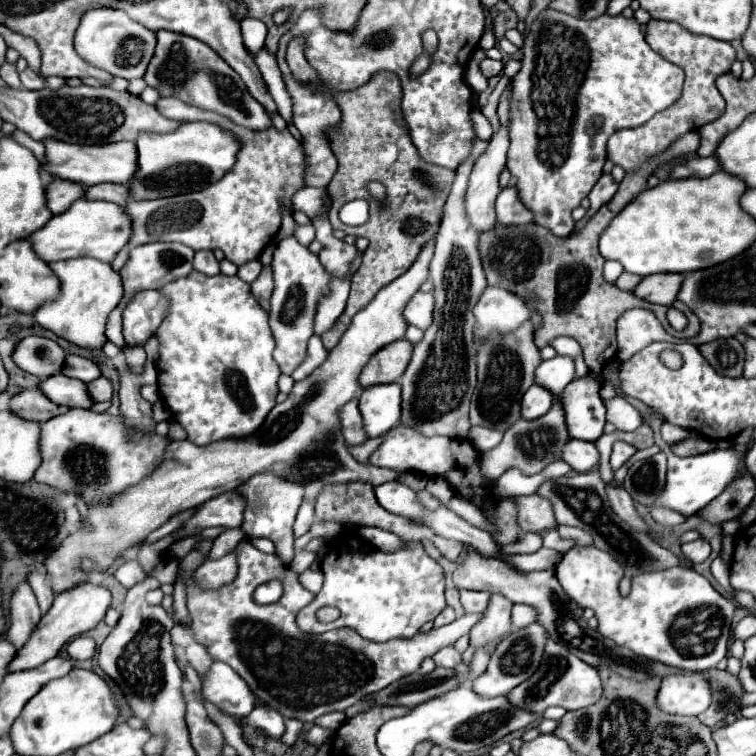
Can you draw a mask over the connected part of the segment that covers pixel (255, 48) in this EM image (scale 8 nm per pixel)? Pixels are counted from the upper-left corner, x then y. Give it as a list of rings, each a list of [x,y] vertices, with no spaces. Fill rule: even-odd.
[[[246,17],[240,21],[240,28],[243,45],[247,47],[247,51],[257,55],[263,49],[263,41],[265,41],[268,33],[267,26],[262,21]]]

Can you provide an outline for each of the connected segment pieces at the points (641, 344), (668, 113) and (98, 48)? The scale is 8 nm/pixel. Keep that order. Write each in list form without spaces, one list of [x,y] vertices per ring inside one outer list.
[[[629,309],[617,319],[617,358],[620,361],[631,359],[635,353],[655,341],[679,343],[679,339],[671,337],[663,329],[663,325],[650,310]]]
[[[651,19],[647,25],[647,43],[653,51],[657,51],[667,61],[675,63],[687,73],[685,79],[685,91],[677,103],[673,103],[669,109],[655,113],[647,123],[635,127],[635,129],[623,129],[609,137],[607,141],[607,159],[615,165],[623,167],[625,173],[637,171],[645,161],[651,157],[663,153],[673,141],[677,141],[683,133],[695,131],[711,121],[715,121],[725,111],[725,99],[715,87],[715,79],[731,69],[731,63],[735,61],[735,49],[727,41],[717,41],[703,35],[687,33],[681,25],[671,21],[657,21]]]
[[[111,7],[101,9],[89,9],[77,27],[75,33],[75,51],[81,59],[87,63],[109,71],[113,77],[123,79],[135,79],[143,77],[147,71],[147,65],[155,51],[155,33],[147,27],[139,25],[137,21],[129,19],[127,13]]]

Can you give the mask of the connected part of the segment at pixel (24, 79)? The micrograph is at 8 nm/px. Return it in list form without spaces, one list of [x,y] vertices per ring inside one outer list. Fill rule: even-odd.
[[[29,67],[21,73],[21,83],[23,83],[25,89],[33,89],[33,91],[39,91],[39,89],[45,87],[45,79],[39,77],[39,75],[37,75],[33,69],[29,69]]]

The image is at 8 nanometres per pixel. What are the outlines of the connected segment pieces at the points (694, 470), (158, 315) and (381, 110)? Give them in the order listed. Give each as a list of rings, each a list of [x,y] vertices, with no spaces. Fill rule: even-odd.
[[[612,360],[603,369],[602,374],[604,380],[607,379],[615,385],[617,395],[627,399],[634,407],[636,407],[643,418],[649,420],[648,425],[653,429],[654,441],[660,449],[669,457],[669,471],[667,471],[667,485],[665,485],[665,491],[661,493],[657,505],[663,505],[663,507],[671,507],[679,513],[683,513],[685,517],[689,515],[695,515],[699,509],[703,509],[709,501],[713,501],[717,495],[721,495],[725,491],[725,487],[735,481],[739,477],[739,473],[747,471],[745,467],[745,459],[743,459],[743,453],[735,451],[733,447],[729,449],[713,449],[713,451],[707,451],[707,453],[701,453],[701,455],[695,455],[695,457],[677,457],[675,453],[671,453],[670,446],[664,442],[661,437],[660,428],[662,422],[653,417],[649,412],[648,406],[643,402],[632,399],[621,391],[620,379],[618,373],[615,371],[617,360]]]
[[[159,291],[135,293],[123,309],[123,335],[127,345],[143,345],[163,321],[167,299]]]
[[[383,71],[359,89],[336,91],[332,94],[343,113],[343,121],[341,127],[331,133],[333,151],[337,155],[339,167],[329,183],[329,191],[333,195],[329,221],[333,229],[367,237],[369,247],[367,253],[363,253],[363,263],[359,271],[353,275],[351,295],[343,315],[331,331],[321,335],[327,351],[331,351],[339,343],[357,309],[363,309],[381,287],[401,277],[413,265],[425,243],[437,235],[443,217],[443,205],[447,201],[455,177],[451,169],[431,165],[421,159],[401,113],[403,93],[399,77],[395,73]],[[371,181],[379,181],[381,185],[385,185],[383,203],[375,201],[375,197],[369,193],[367,185]],[[353,199],[365,199],[369,203],[369,221],[361,227],[347,227],[339,221],[341,205]]]

